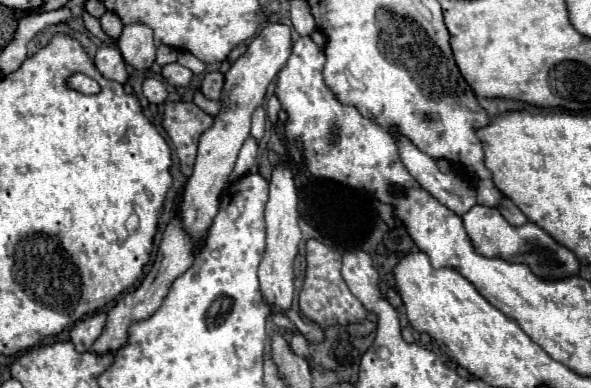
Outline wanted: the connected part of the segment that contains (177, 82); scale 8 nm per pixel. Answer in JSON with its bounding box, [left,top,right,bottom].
[162,62,192,86]

